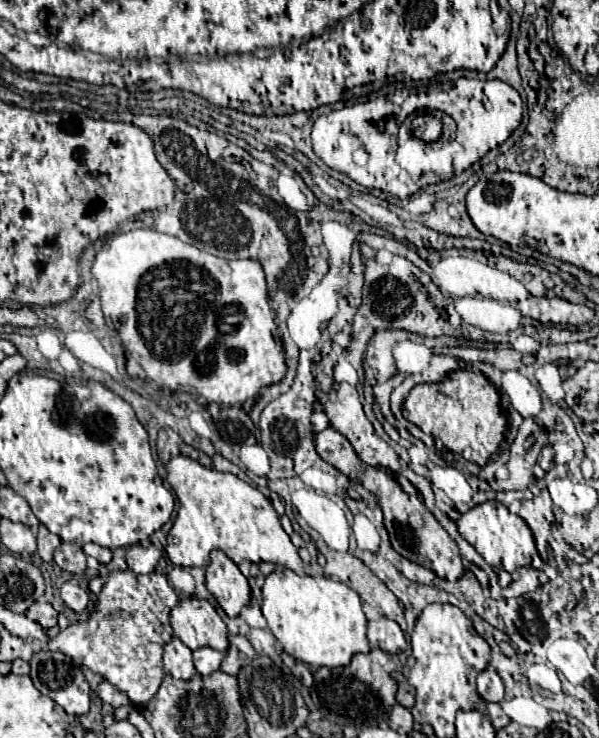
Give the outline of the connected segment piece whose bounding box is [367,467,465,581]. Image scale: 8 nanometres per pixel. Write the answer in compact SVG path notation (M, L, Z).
M371 467L371 487L367 489L371 489L371 493L379 499L391 545L399 555L417 565L433 569L441 579L447 581L455 581L457 577L461 577L461 573L465 573L457 543L449 537L449 533L445 533L445 529L437 523L433 513L425 507L425 503L419 499L411 499L393 475L381 471L379 467Z

